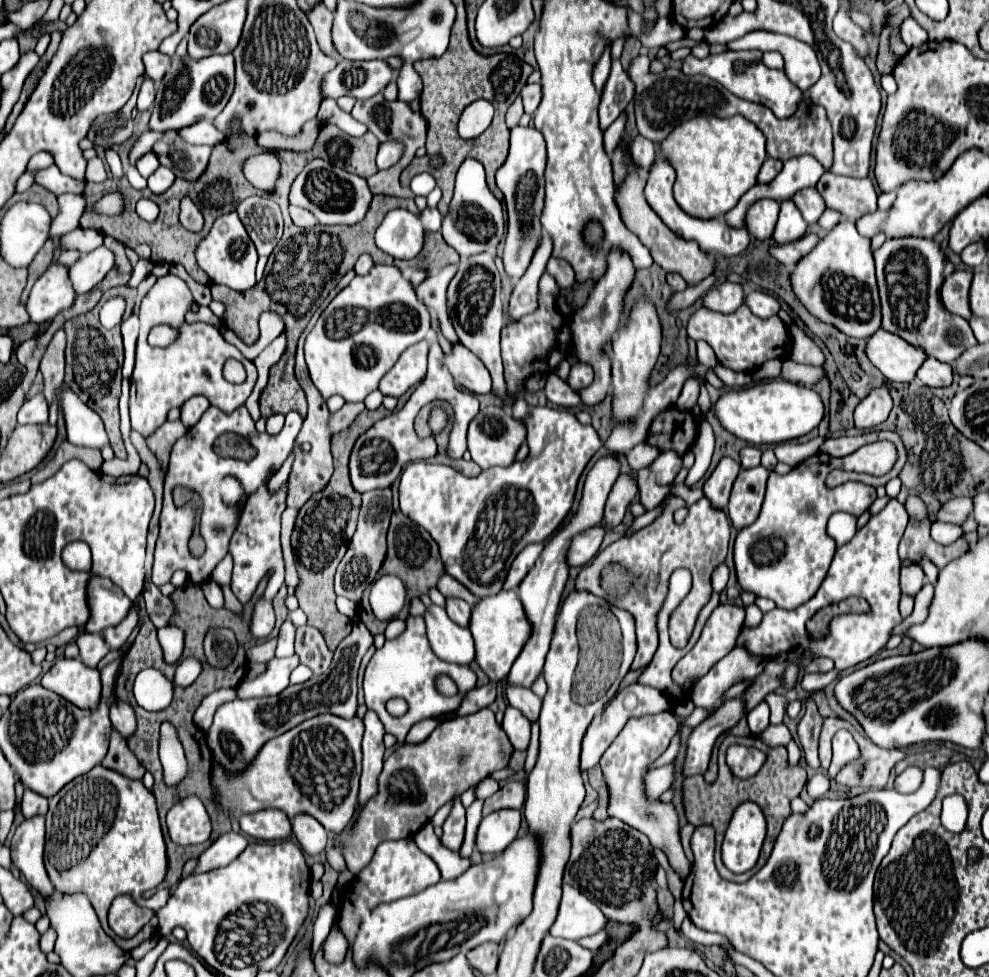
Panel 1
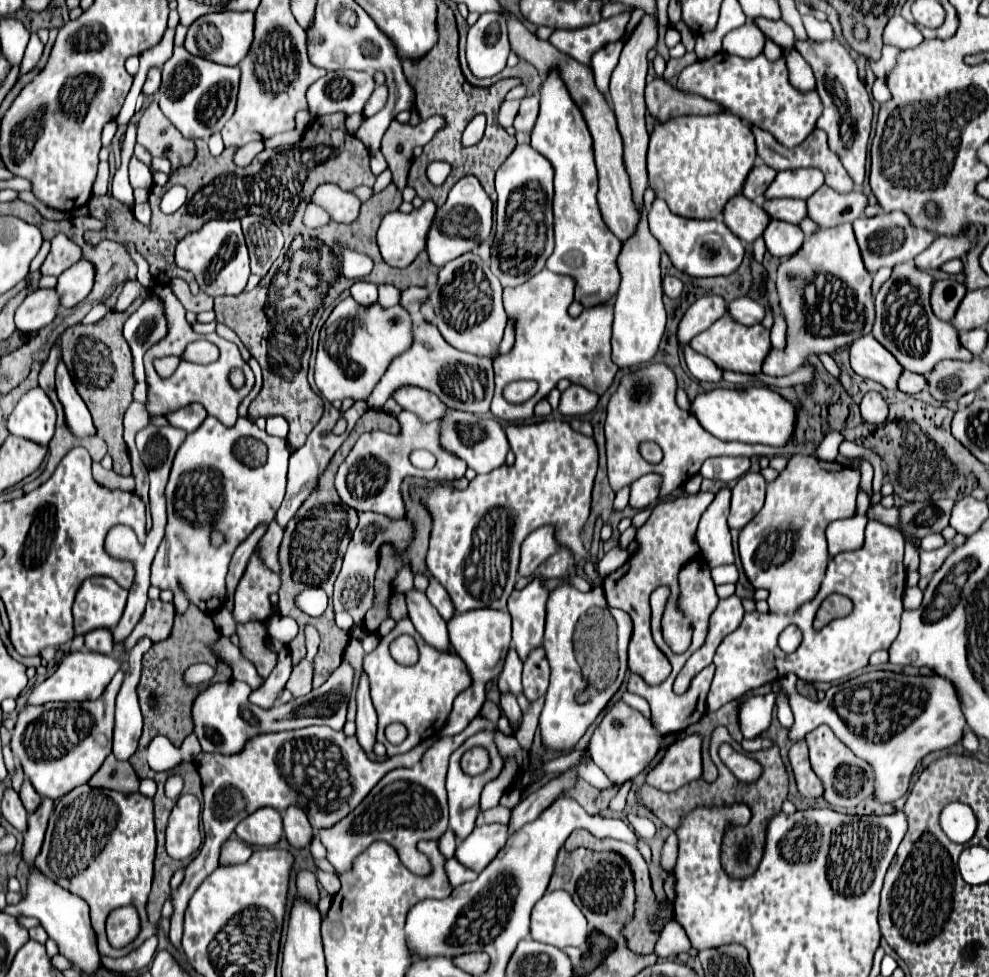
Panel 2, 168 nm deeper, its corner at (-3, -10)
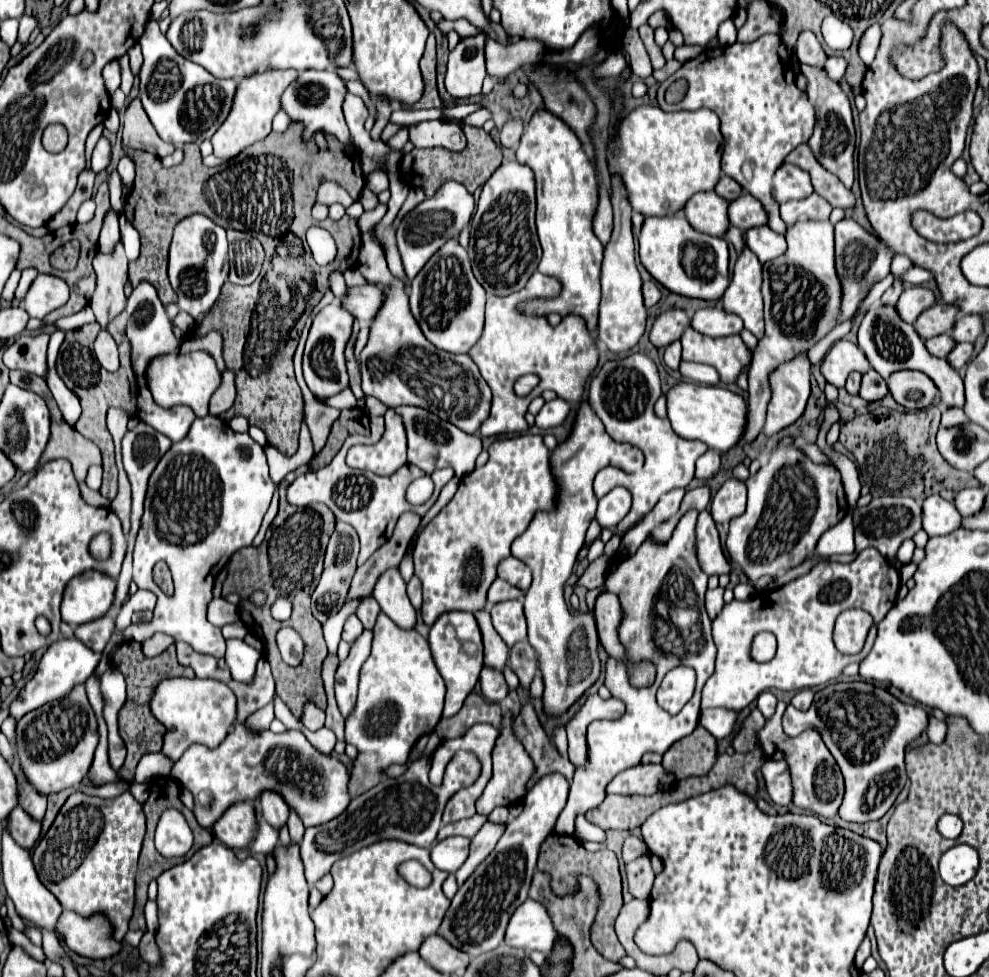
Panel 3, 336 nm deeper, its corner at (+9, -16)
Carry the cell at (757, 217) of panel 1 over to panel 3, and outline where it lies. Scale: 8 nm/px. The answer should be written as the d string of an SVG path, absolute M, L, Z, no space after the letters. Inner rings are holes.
M698 192L684 204L682 214L694 230L712 236L724 236L724 228L728 226L726 210L728 200L716 196L714 192Z

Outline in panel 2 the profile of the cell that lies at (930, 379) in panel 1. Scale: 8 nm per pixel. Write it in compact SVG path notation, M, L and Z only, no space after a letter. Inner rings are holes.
M904 370L902 378L900 378L900 390L902 390L902 392L906 392L906 394L916 394L916 392L922 392L926 386L928 386L926 376L922 376L922 374L918 376L918 374L914 374L914 372L906 372L906 370Z

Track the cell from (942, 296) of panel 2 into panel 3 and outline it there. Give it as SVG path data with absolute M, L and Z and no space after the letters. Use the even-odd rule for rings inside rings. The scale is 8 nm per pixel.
M908 286L908 288L900 294L900 298L898 298L898 302L896 302L896 312L898 312L898 316L900 316L904 322L914 324L916 316L918 316L924 308L928 308L928 306L932 306L932 304L934 304L934 294L932 294L928 288L924 288L924 286Z

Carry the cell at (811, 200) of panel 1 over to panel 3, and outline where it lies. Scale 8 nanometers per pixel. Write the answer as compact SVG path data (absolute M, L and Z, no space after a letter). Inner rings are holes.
M744 194L728 204L728 220L732 226L736 226L740 230L762 226L764 208L760 208L760 202L756 202L756 198Z

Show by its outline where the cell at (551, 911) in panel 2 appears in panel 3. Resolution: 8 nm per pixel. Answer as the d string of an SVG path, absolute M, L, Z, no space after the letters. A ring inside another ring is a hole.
M528 898L524 904L516 908L512 914L504 942L512 948L520 950L538 950L550 952L556 942L556 930L552 928L552 920L542 904Z

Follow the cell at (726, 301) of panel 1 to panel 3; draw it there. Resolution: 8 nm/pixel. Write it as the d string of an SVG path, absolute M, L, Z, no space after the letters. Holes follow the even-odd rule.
M668 310L662 312L660 316L656 316L652 330L650 330L650 342L656 348L668 346L674 340L680 340L684 328L688 328L688 320L690 314L684 310Z

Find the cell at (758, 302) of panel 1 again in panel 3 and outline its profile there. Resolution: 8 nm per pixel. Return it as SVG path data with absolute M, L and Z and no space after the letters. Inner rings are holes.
M708 306L696 310L696 314L690 320L690 328L710 338L722 338L722 336L738 334L742 330L742 324L738 316L724 312L720 306Z

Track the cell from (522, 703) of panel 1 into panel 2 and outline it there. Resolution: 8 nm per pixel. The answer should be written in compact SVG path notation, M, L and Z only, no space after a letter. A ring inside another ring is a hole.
M514 648L510 650L508 662L504 666L504 672L498 678L498 688L500 688L502 694L510 692L514 696L524 692L524 688L522 688L522 662L520 662L520 658L518 658Z

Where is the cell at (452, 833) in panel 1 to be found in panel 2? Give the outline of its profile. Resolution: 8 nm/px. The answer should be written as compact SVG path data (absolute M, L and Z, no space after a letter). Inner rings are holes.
M484 732L484 734L476 734L472 738L468 738L450 758L450 770L448 770L448 778L446 778L446 790L448 790L448 806L450 806L450 830L456 834L458 840L464 840L472 830L474 830L474 822L476 822L476 816L478 816L478 802L480 802L480 792L484 788L486 782L494 780L502 770L502 758L496 750L496 744L492 742L492 734ZM476 746L482 746L488 750L488 756L490 756L490 766L486 772L478 774L478 776L470 776L470 774L464 774L464 770L460 768L460 758L466 750L470 748L476 748Z

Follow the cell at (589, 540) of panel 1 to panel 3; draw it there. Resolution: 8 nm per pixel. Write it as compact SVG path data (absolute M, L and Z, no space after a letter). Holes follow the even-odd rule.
M508 556L508 558L500 560L496 572L498 572L498 578L506 580L512 586L518 586L520 590L526 590L530 586L530 582L532 582L530 568L524 562L520 562L518 558L514 558L514 556Z

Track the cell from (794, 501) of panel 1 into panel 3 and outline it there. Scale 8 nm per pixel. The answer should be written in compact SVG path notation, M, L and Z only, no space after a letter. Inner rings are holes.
M784 436L772 450L770 462L746 480L748 506L742 516L730 520L726 548L730 560L740 566L750 582L760 576L782 574L814 552L820 536L838 524L848 510L840 472L830 464L812 462L792 436Z

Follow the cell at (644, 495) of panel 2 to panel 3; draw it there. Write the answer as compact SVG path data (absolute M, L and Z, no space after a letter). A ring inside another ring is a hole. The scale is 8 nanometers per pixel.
M616 486L598 500L598 510L594 520L600 524L600 528L614 528L622 520L622 516L628 514L630 504L632 504L630 492L622 486Z

